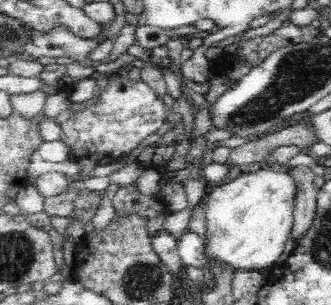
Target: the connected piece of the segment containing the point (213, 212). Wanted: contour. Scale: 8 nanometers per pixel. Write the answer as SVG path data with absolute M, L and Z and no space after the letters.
M263 166L239 170L230 183L212 187L207 191L205 202L206 239L204 241L208 260L216 259L246 271L266 271L279 266L277 261L286 249L294 225L296 199L301 183L288 168Z

